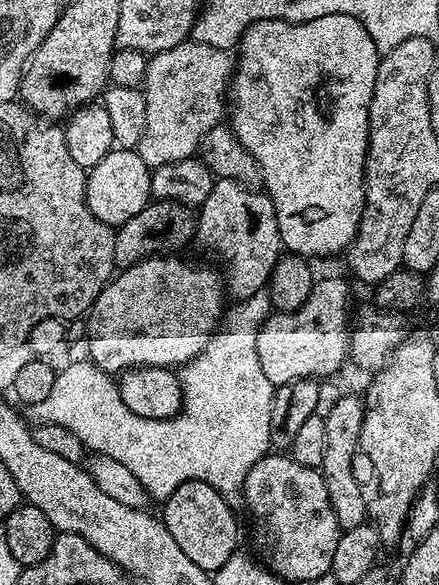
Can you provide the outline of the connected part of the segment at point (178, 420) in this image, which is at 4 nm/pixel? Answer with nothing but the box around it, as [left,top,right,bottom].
[41,292,276,500]

